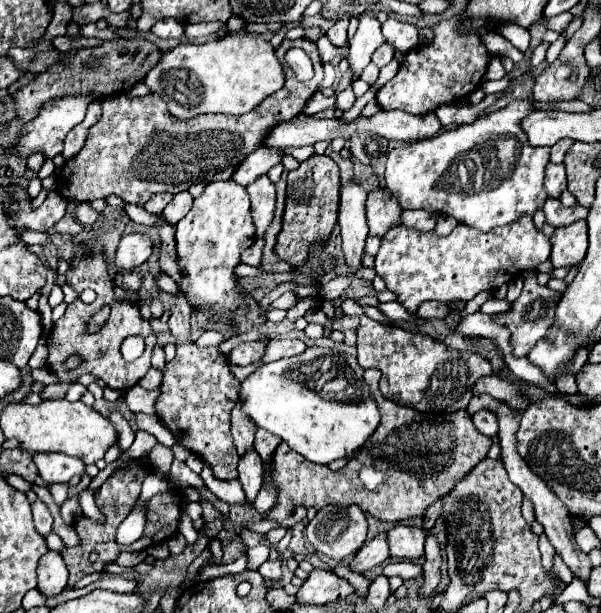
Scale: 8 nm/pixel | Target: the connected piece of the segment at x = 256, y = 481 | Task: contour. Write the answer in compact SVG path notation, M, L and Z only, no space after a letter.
M249 450L245 458L239 460L239 482L243 486L247 502L253 504L263 484L263 460L255 450Z

